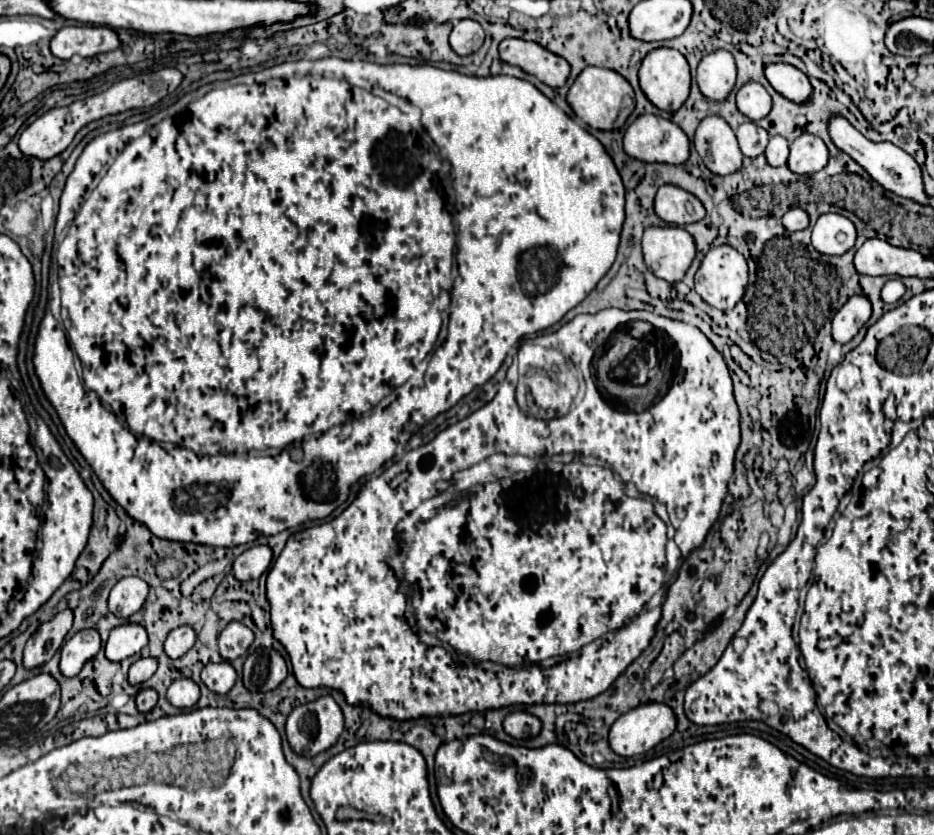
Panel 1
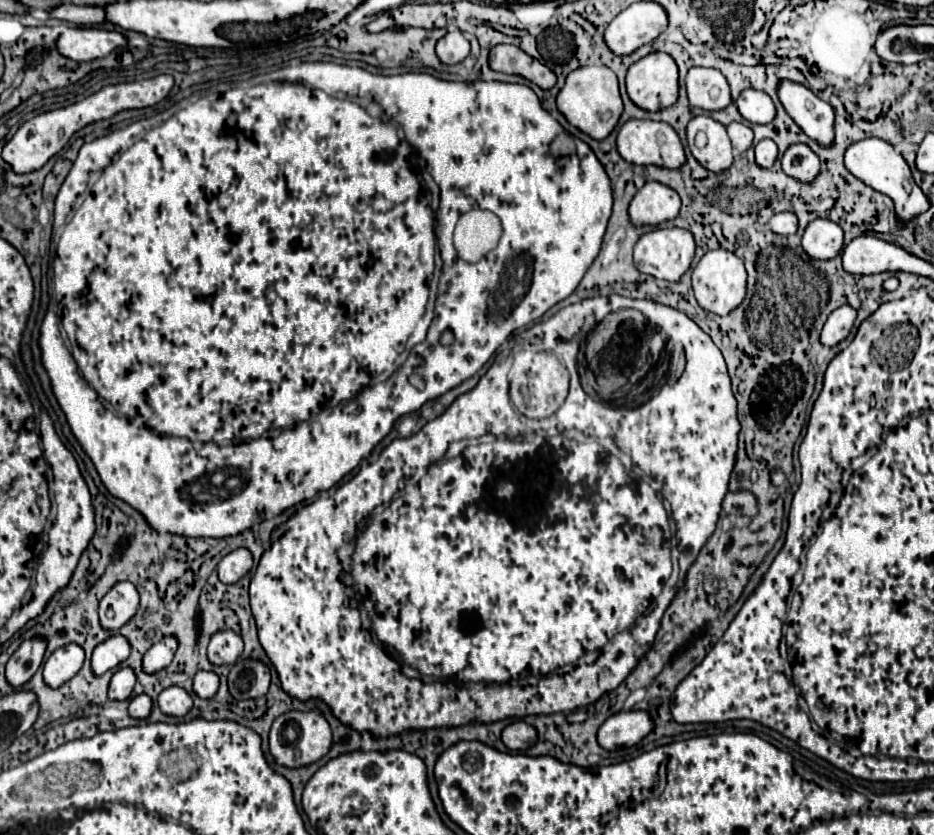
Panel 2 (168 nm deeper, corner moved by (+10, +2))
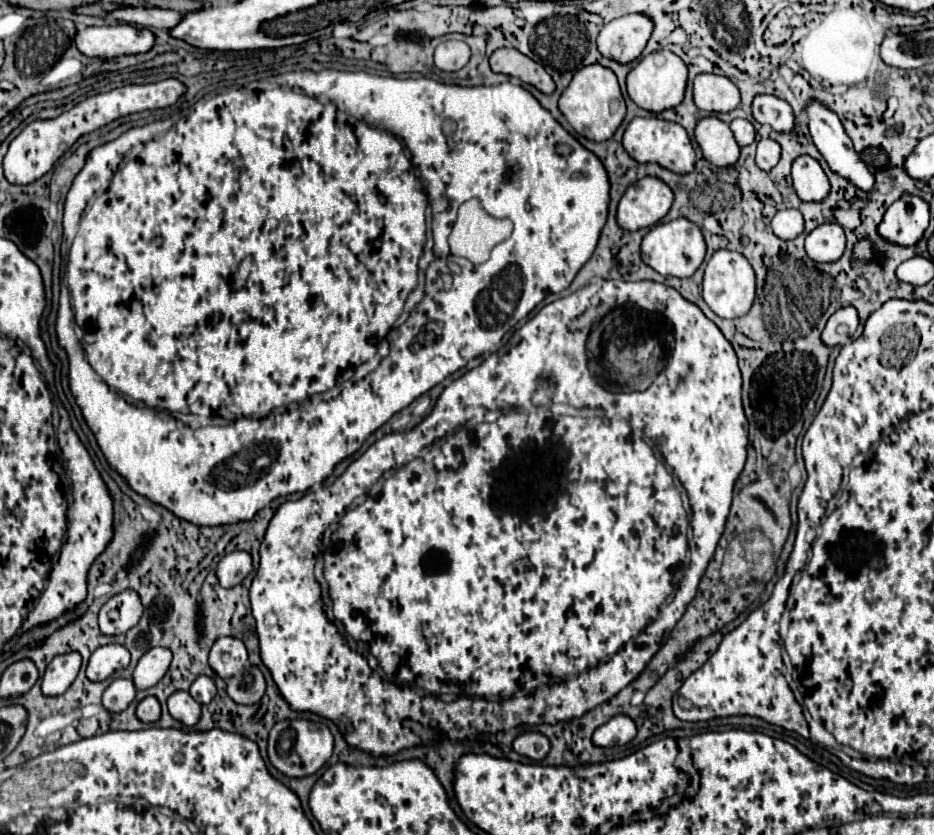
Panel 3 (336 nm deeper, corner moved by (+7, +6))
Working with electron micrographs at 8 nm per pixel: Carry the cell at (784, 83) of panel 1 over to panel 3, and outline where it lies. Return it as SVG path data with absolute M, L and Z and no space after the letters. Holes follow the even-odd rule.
M811 102L811 104L807 104L807 116L809 116L809 130L811 130L811 136L813 136L813 142L815 142L817 150L821 152L821 156L825 158L825 162L829 164L829 168L835 174L847 178L855 188L859 188L863 192L871 192L875 188L875 176L871 174L869 164L863 162L863 158L859 156L859 152L853 150L853 142L845 134L843 124L837 118L837 114L831 112L829 108L825 108L823 104Z

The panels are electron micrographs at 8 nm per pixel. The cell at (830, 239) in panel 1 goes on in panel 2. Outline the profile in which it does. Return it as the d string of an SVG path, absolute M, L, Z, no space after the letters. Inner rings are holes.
M816 218L804 230L802 248L812 258L828 260L828 258L834 258L842 250L844 246L842 236L844 232L836 222L828 218Z

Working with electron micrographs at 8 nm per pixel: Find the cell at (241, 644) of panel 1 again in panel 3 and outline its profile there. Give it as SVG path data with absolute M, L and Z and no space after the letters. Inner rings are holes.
M231 636L219 638L209 652L209 666L223 680L229 680L245 664L247 664L247 650L245 650L245 644L237 638L231 638Z

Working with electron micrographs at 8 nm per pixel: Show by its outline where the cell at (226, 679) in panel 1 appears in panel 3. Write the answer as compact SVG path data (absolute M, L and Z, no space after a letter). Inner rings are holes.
M199 676L199 678L191 684L189 694L191 694L199 704L209 704L209 702L215 698L217 688L215 688L215 684L213 684L213 680L211 680L209 676Z

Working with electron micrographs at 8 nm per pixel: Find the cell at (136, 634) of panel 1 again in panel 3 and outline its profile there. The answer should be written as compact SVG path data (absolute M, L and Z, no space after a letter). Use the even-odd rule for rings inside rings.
M107 644L93 652L87 664L87 678L91 682L101 682L113 672L129 666L129 652L121 644Z

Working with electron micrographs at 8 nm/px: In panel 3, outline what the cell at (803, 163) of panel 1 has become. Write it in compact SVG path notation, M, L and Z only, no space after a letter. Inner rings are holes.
M799 156L793 162L793 188L803 202L823 202L831 190L831 184L811 156Z

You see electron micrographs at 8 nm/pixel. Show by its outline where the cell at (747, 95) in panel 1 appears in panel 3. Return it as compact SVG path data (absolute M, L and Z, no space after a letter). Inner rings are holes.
M767 94L755 96L755 100L753 100L753 118L759 124L767 124L775 132L783 132L783 134L787 134L795 128L793 108L777 96L767 96Z

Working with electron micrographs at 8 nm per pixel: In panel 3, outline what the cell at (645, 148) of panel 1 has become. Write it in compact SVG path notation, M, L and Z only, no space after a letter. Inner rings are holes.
M633 118L625 130L623 146L629 156L641 164L655 162L675 174L689 174L695 168L695 150L685 128L677 122L667 122L661 118Z

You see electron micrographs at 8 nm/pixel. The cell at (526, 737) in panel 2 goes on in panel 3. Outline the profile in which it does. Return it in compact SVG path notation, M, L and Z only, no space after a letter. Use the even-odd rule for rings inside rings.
M525 732L513 742L513 750L531 760L543 760L549 752L549 740L539 732Z

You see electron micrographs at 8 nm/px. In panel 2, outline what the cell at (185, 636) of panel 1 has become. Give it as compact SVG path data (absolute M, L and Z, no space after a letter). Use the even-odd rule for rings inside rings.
M164 636L160 642L152 644L152 648L146 652L144 662L142 662L144 670L154 674L154 672L166 668L172 662L172 658L174 658L176 648L178 648L176 636Z

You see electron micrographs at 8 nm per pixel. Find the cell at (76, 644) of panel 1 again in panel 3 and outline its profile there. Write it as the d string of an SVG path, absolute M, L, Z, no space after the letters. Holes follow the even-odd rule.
M77 652L55 656L47 666L41 682L43 696L61 696L77 678L79 666L81 666L81 656Z

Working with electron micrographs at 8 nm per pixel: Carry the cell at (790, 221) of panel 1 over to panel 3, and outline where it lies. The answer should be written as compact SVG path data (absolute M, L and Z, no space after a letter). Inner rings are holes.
M781 210L771 220L771 228L781 240L793 240L803 232L803 216L799 210Z

